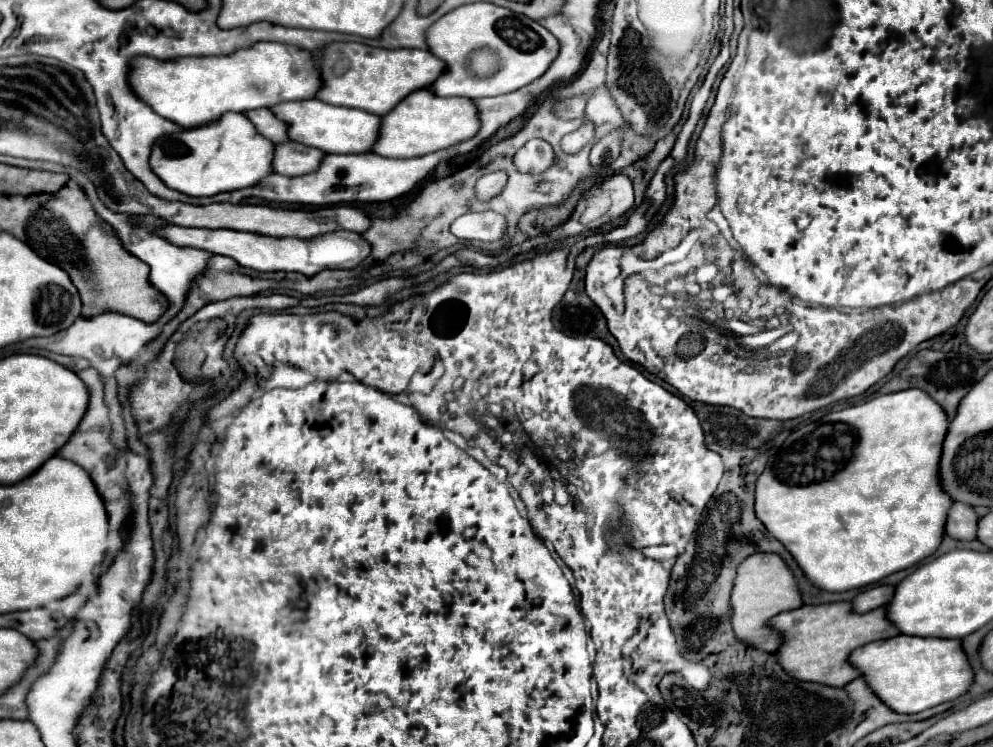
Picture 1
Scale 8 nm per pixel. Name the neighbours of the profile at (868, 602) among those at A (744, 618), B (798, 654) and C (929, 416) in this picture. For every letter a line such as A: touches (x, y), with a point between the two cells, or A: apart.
A: apart
B: touches (867, 611)
C: touches (869, 586)

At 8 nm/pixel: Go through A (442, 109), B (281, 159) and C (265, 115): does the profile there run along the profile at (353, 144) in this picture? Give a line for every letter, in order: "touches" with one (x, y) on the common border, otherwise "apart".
A: touches (379, 134)
B: touches (309, 145)
C: touches (282, 121)

